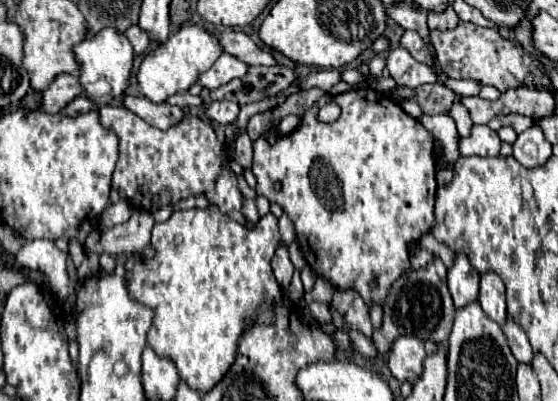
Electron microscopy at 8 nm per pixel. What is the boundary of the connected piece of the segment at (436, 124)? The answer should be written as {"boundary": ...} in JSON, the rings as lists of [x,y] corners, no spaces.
{"boundary":[[[422,114],[418,118],[422,126],[434,138],[434,154],[436,154],[436,170],[454,168],[460,158],[458,152],[458,132],[450,114]]]}

